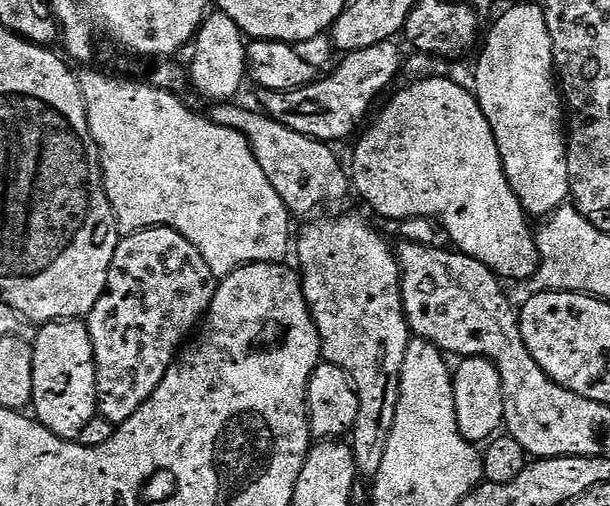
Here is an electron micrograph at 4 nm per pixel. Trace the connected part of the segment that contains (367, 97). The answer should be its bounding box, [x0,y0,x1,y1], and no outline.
[261,40,404,142]

